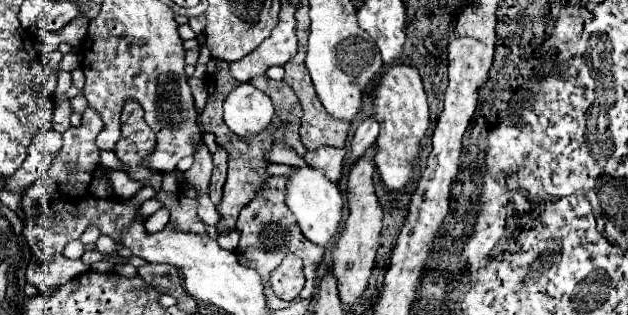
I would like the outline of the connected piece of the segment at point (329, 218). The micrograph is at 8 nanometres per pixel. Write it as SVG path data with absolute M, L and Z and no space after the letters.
M309 166L307 168L297 168L295 174L289 176L285 202L287 202L289 210L295 214L301 232L313 244L325 248L337 238L339 226L341 226L341 218L343 218L343 196L339 192L337 184L327 180L323 176L323 172L319 172L315 168L309 168Z

